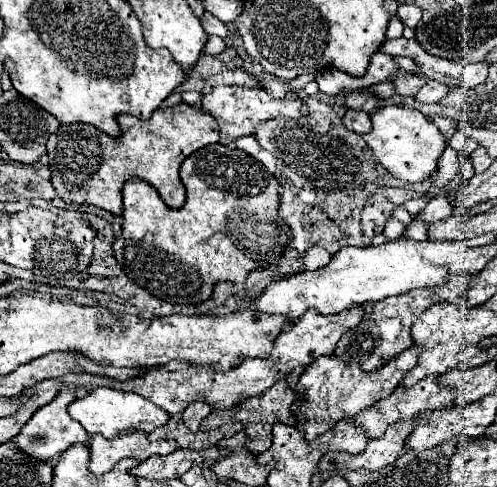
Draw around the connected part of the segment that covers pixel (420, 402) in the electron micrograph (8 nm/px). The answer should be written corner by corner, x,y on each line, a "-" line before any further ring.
429,375
427,379
421,379
419,383
415,383
413,387
399,385
387,399
381,399
379,403
375,403
375,407
359,411
359,415
355,417
355,423
361,425
371,439
375,439
375,437
381,437
385,433
385,429
389,425
393,425
395,421
399,421
399,419
411,419
411,417
415,417
415,427
417,427
417,425
423,425
421,417
425,417
425,415
431,413
427,409
443,409
443,407
451,407
453,403
455,403
455,395
451,395
451,387
439,387
437,377

